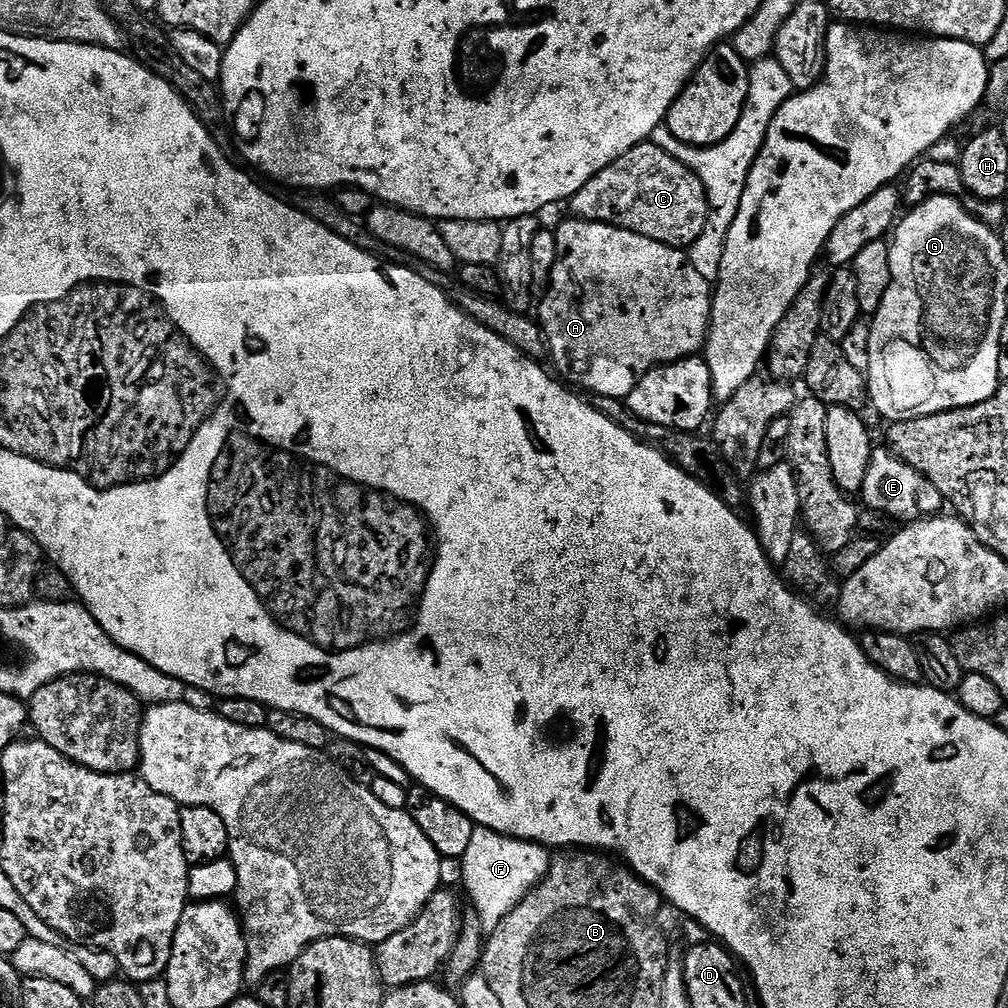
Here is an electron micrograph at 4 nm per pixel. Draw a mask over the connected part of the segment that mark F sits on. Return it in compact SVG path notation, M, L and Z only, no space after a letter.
M477 826L458 867L464 879L464 888L476 907L479 927L485 933L492 933L516 909L518 902L522 902L524 895L543 880L549 863L550 852L543 844L503 836L489 828Z

